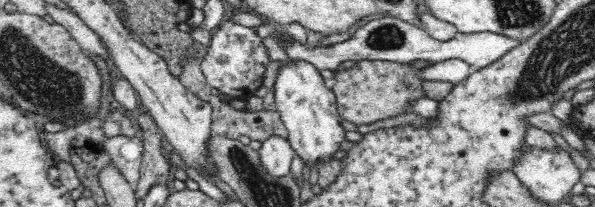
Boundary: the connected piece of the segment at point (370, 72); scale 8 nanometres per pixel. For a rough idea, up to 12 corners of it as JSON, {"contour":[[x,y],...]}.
{"contour":[[360,60],[338,70],[342,118],[363,126],[427,98],[423,69]]}

